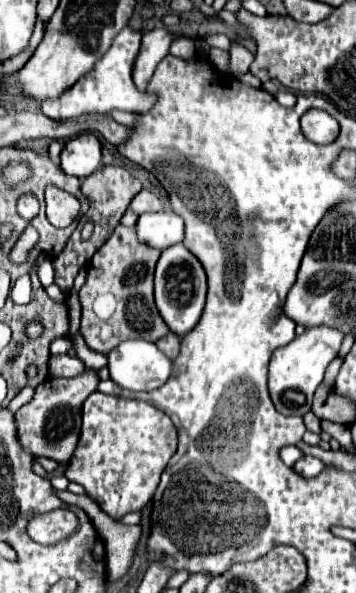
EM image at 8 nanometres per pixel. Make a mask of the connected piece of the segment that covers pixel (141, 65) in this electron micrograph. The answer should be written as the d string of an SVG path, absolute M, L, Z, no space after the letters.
M164 27L144 33L140 55L136 57L134 73L132 73L134 83L142 93L146 93L156 65L170 53L172 41L174 41L174 35Z

